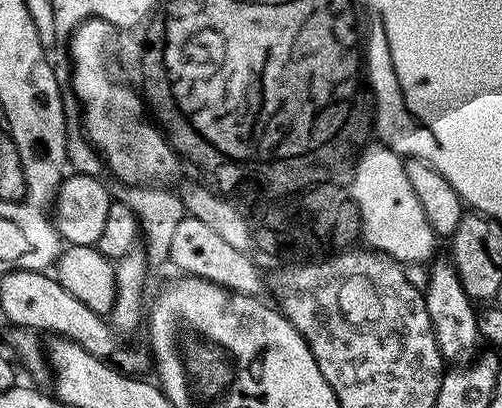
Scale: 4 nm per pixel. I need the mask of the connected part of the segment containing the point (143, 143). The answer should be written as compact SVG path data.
M99 18L85 19L71 34L70 89L83 112L83 132L98 150L106 169L109 172L111 169L112 179L119 179L129 186L171 184L167 182L178 176L181 159L162 129L149 120L140 91L136 87L134 90L127 83L127 78L119 67L119 36L121 34L116 26Z

